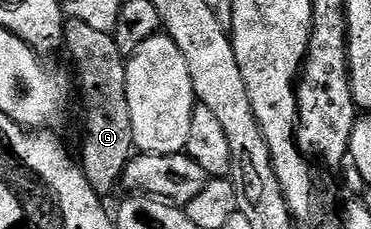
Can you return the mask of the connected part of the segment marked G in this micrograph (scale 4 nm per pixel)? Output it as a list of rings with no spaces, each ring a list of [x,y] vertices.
[[[67,20],[63,26],[63,42],[65,52],[75,63],[79,104],[83,107],[83,153],[77,156],[77,164],[89,186],[93,186],[100,198],[107,198],[115,187],[120,187],[125,166],[136,151],[127,101],[127,60],[117,50],[112,33],[96,30],[85,22]]]

